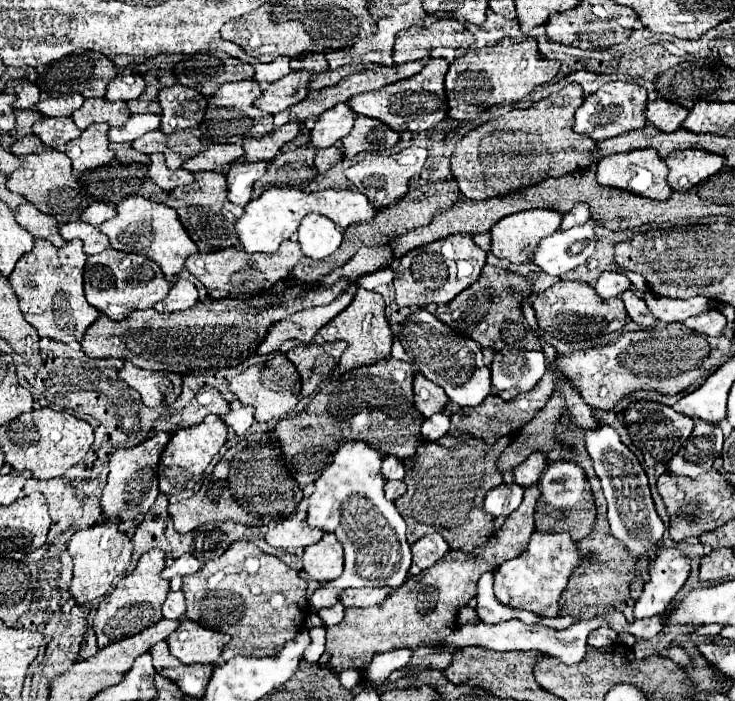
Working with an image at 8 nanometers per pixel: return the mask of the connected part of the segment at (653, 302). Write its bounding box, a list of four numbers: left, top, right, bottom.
[644,291,716,323]

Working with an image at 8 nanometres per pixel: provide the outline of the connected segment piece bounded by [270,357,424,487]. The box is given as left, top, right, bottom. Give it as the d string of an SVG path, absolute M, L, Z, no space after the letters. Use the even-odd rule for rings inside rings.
M392 357L350 369L320 387L302 413L282 419L270 435L278 441L286 467L298 485L304 487L320 477L332 459L336 441L342 439L362 439L400 459L412 457L416 447L424 441L420 433L424 415L414 407L412 401L412 373L414 369L410 363ZM336 417L346 419L338 421Z

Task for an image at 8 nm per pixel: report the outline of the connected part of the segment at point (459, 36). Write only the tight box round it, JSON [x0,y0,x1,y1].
[392,19,474,65]

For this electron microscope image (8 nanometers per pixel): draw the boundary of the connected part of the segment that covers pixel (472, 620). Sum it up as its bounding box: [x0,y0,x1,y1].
[458,605,482,625]

